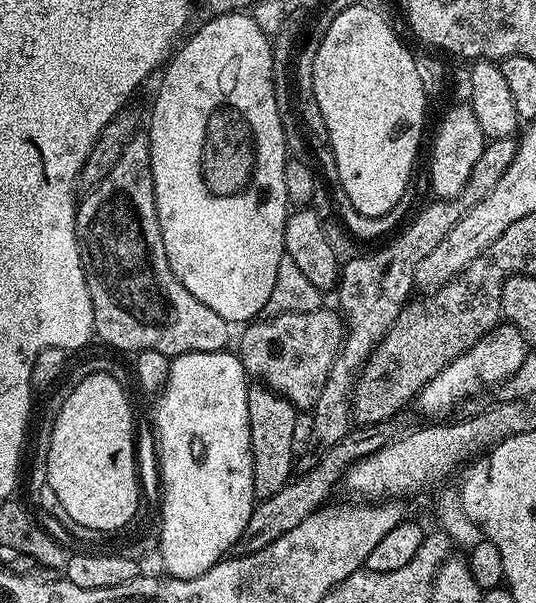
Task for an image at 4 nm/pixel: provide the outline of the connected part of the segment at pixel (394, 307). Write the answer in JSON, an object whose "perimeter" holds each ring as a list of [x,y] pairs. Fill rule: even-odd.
{"perimeter":[[[509,137],[506,139],[488,139],[482,149],[482,157],[474,161],[474,169],[470,169],[470,181],[462,189],[462,193],[454,199],[436,199],[429,207],[424,207],[412,219],[412,224],[401,233],[397,239],[389,238],[385,247],[372,251],[369,255],[356,255],[349,263],[343,264],[338,280],[338,292],[340,291],[339,314],[344,320],[346,338],[344,346],[340,348],[328,371],[326,385],[322,385],[322,393],[319,394],[315,404],[310,408],[313,417],[313,437],[311,446],[317,452],[330,449],[342,441],[349,431],[353,430],[352,417],[352,388],[355,387],[358,372],[361,370],[365,359],[371,355],[376,345],[382,341],[382,337],[394,325],[396,318],[400,316],[406,304],[409,302],[408,294],[416,287],[416,270],[418,265],[454,229],[460,216],[482,201],[498,185],[502,173],[510,165],[510,161],[516,156],[517,140]]]}

